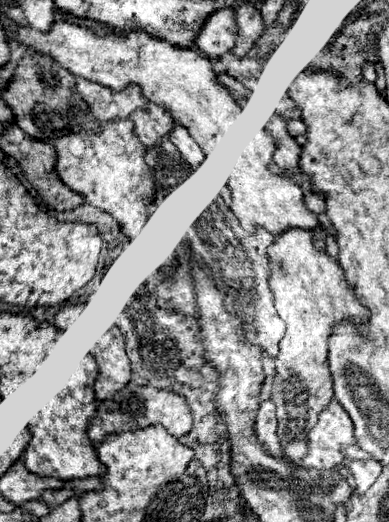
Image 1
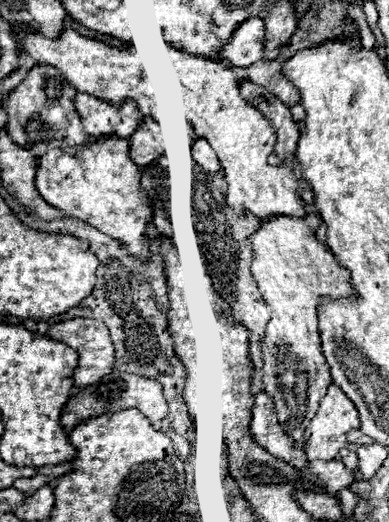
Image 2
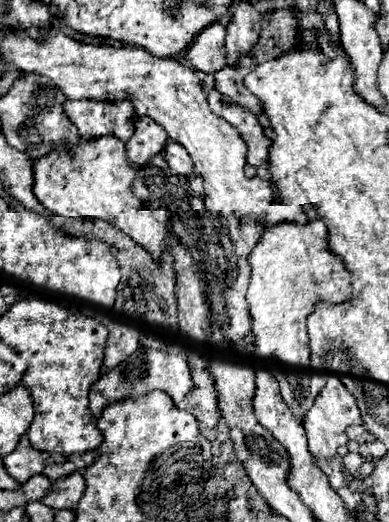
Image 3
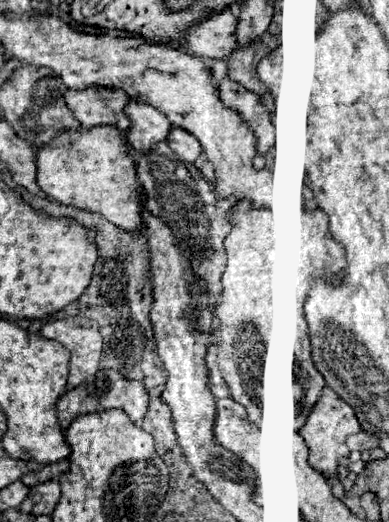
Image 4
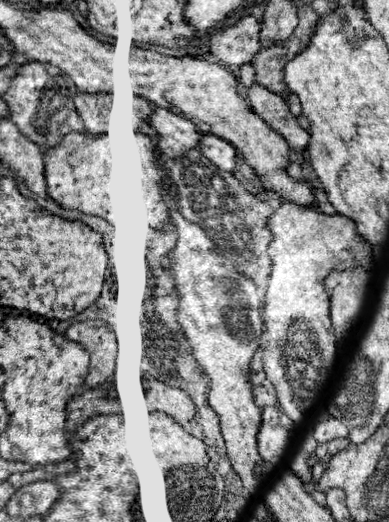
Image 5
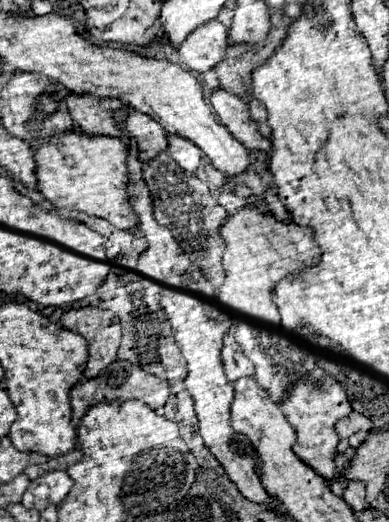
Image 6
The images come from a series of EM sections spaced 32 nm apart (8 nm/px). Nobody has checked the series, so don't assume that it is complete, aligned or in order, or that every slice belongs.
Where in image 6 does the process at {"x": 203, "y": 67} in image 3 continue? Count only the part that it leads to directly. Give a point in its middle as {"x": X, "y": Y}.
{"x": 206, "y": 48}

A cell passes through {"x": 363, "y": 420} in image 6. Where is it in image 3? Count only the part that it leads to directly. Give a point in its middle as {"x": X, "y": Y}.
{"x": 356, "y": 433}

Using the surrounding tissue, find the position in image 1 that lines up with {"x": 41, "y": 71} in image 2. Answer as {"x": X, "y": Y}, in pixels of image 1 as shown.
{"x": 29, "y": 59}

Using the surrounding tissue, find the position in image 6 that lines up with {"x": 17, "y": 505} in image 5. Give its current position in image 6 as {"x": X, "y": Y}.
{"x": 34, "y": 498}

